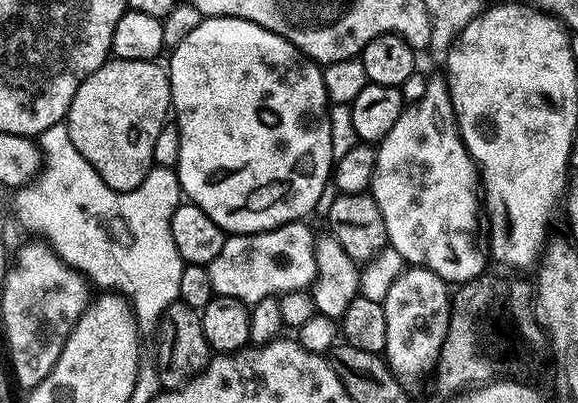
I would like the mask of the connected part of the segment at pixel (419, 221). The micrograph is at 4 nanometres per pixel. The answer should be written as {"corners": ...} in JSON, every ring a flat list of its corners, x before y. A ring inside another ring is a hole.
{"corners":[[428,78,425,97,421,97,421,101,416,103,406,104,401,117,397,117,397,125,393,125,393,129,389,129,387,136,378,143,375,152,375,172,371,178,369,194,377,201,377,209,381,209,381,217,385,221,387,230,387,242,394,251,401,253,404,264,429,269,433,273,437,273,437,277,441,277,449,285,462,285,484,274,483,255,477,248,471,247,475,243,475,213,478,214,481,203,477,196,477,168,474,161,471,160,471,155,467,152,463,138,459,136,459,126,455,124,455,111,452,109,451,95,447,92,446,78]]}

